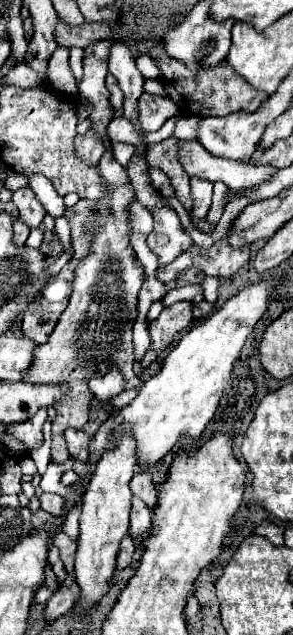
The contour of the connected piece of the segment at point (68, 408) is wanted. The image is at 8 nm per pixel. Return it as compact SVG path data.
M112 38L98 40L90 48L84 50L84 78L78 84L80 98L90 106L90 128L96 130L106 152L100 158L98 170L100 178L110 190L110 196L102 198L92 206L92 218L84 222L82 232L94 232L90 242L88 256L78 264L74 274L74 292L70 296L70 304L60 316L50 340L38 350L34 350L34 366L22 374L22 382L30 384L64 384L68 386L68 394L54 404L56 418L52 420L52 462L64 464L70 454L66 450L64 430L66 428L82 428L90 418L90 406L94 404L94 394L88 390L88 378L94 374L106 374L110 366L118 366L126 378L126 388L140 388L142 380L134 374L134 354L132 354L132 326L138 318L138 292L144 282L144 266L136 260L134 248L130 244L130 204L134 202L134 188L128 180L126 168L120 166L112 156L112 142L108 140L106 128L114 116L114 108L110 106L110 92L104 84L108 66L106 58L110 56Z

